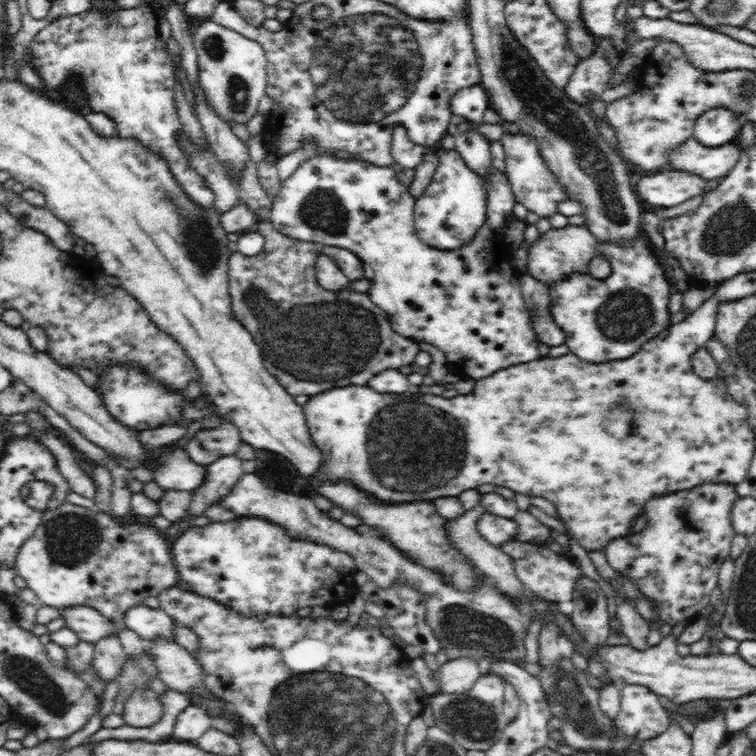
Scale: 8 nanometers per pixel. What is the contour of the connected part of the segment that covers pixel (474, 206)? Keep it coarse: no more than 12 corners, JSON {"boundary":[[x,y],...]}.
{"boundary":[[455,149],[416,200],[425,245],[451,251],[487,222],[488,191]]}

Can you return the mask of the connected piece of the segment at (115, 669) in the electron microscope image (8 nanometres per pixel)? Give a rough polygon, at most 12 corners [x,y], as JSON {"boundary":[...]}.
{"boundary":[[117,634],[98,640],[92,674],[115,683],[127,658]]}

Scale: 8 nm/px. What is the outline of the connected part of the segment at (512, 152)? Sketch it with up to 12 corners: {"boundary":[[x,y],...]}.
{"boundary":[[504,130],[515,200],[540,217],[570,200],[536,139]]}

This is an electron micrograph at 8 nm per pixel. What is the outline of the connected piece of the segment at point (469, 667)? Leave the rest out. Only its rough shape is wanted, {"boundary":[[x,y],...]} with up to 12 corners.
{"boundary":[[474,658],[444,660],[439,692],[470,691],[481,678]]}

